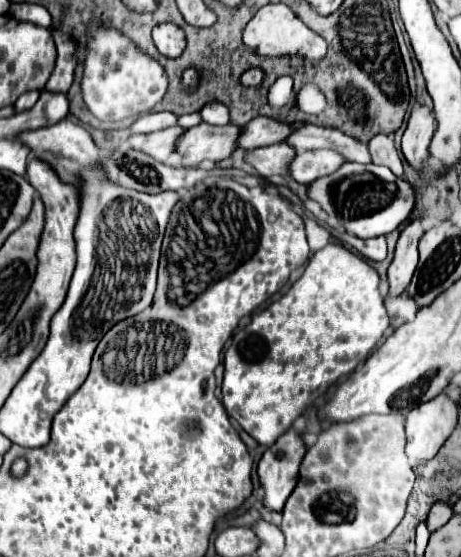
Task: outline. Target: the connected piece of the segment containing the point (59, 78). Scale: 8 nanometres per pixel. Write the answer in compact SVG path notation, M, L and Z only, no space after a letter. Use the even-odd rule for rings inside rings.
M52 31L54 41L56 41L56 49L58 49L58 59L56 59L56 67L52 77L46 83L46 91L50 93L66 93L72 85L72 77L74 77L74 67L76 67L76 57L74 57L74 43L70 41L68 35L60 33L60 31Z

